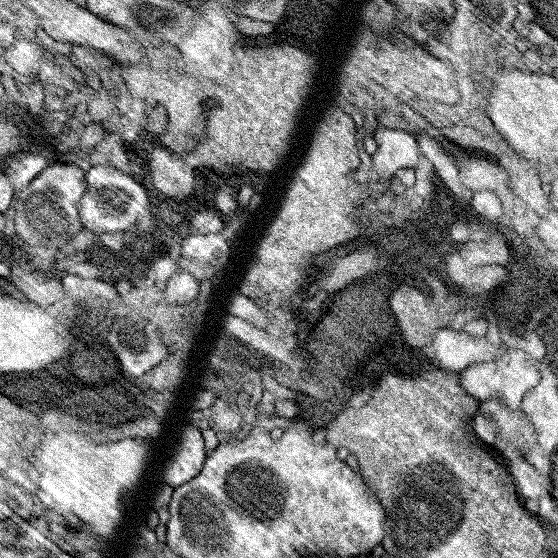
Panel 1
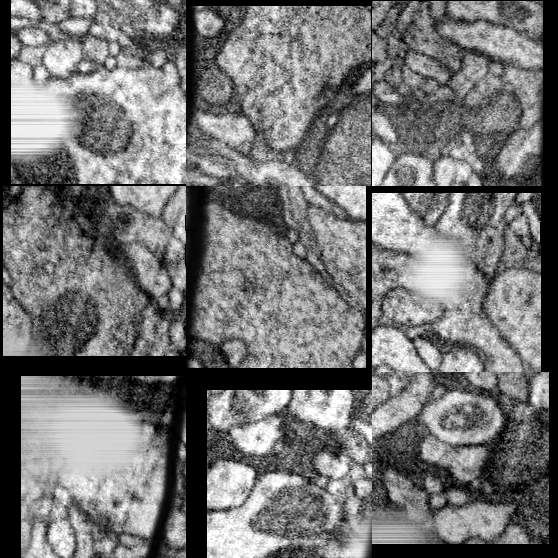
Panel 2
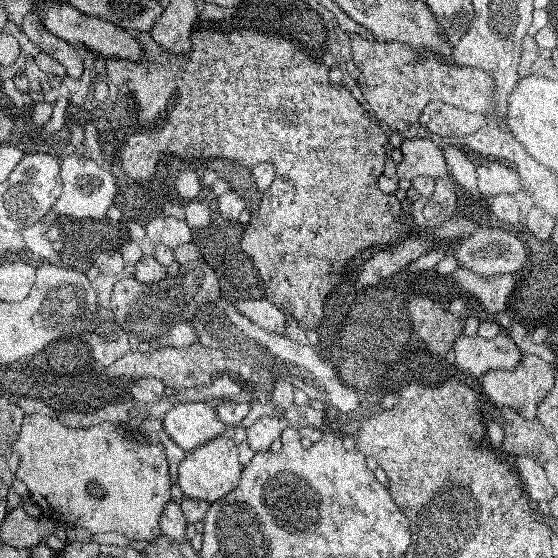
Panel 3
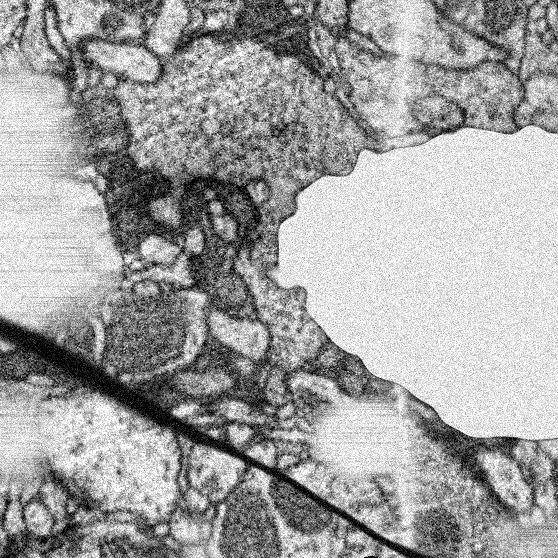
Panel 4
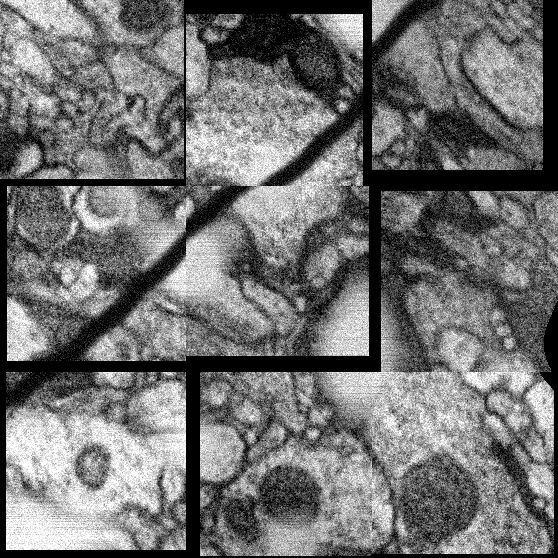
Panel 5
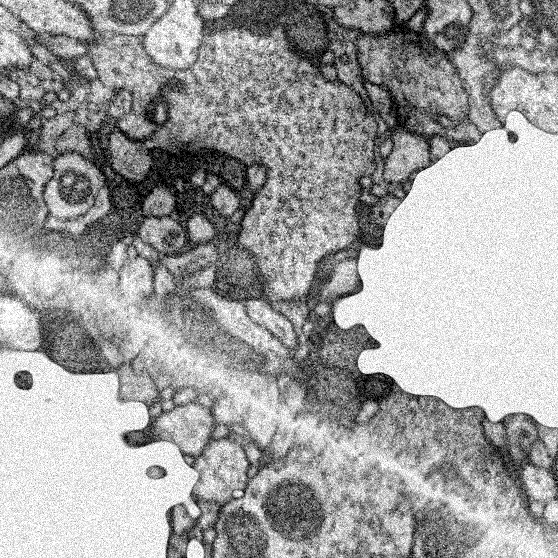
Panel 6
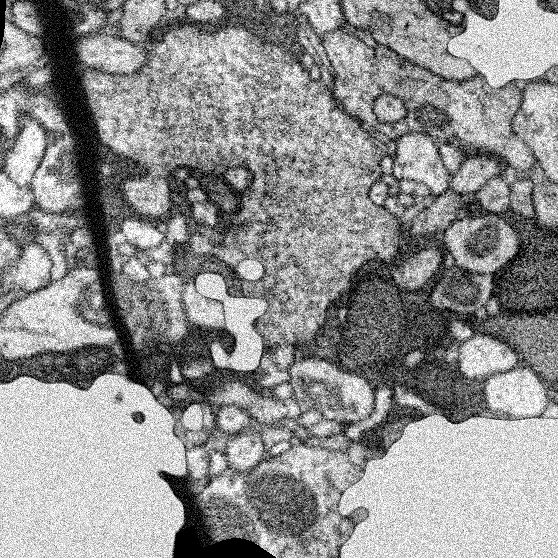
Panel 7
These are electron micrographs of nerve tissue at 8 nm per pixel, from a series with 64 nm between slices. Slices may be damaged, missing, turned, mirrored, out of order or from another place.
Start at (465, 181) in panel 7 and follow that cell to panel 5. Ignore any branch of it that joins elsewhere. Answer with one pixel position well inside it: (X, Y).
(499, 164)

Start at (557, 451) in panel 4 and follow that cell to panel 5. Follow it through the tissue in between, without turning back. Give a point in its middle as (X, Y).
(543, 400)

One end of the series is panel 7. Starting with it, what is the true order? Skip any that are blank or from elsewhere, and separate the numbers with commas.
7, 4, 2, 3, 1, 6, 5

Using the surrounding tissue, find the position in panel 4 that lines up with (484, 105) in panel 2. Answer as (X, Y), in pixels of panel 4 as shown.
(95, 123)

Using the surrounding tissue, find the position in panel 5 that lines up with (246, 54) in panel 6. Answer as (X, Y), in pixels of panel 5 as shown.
(251, 80)

